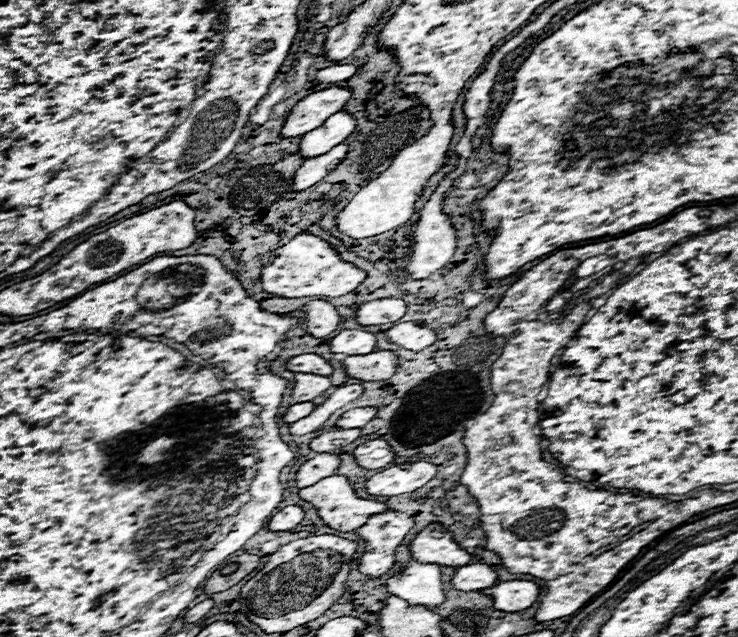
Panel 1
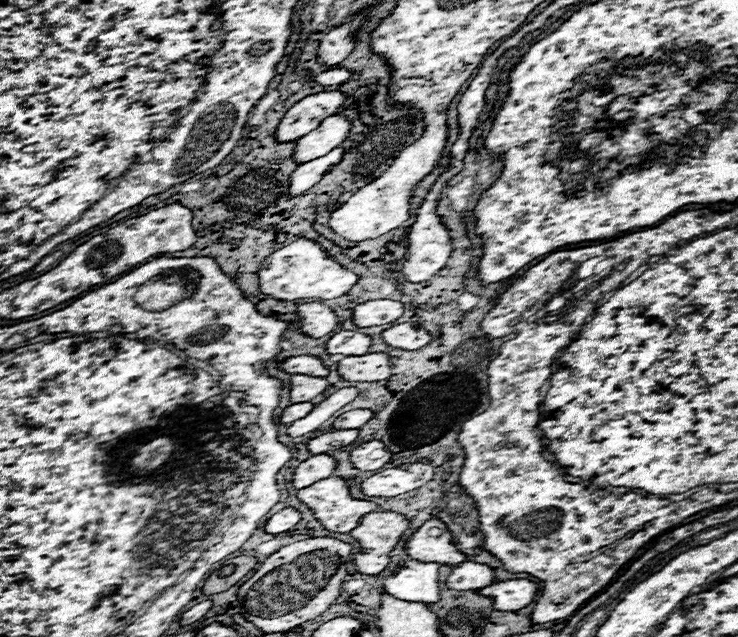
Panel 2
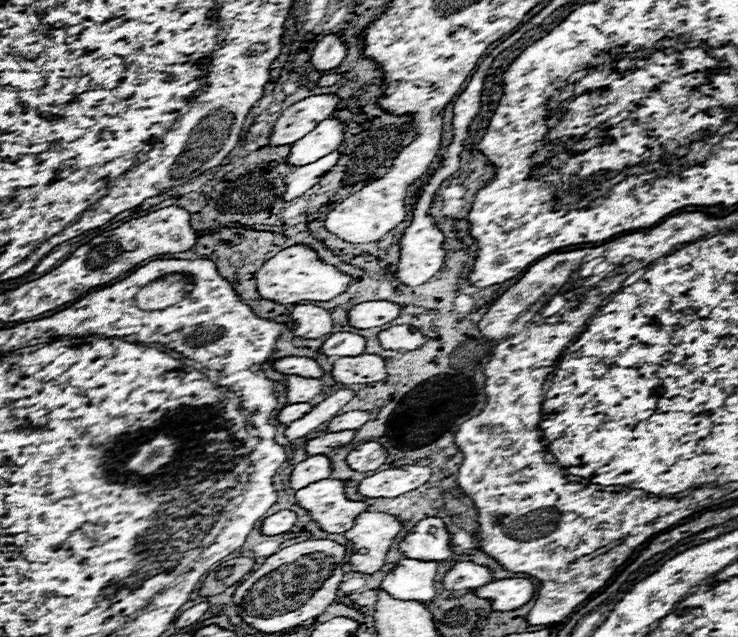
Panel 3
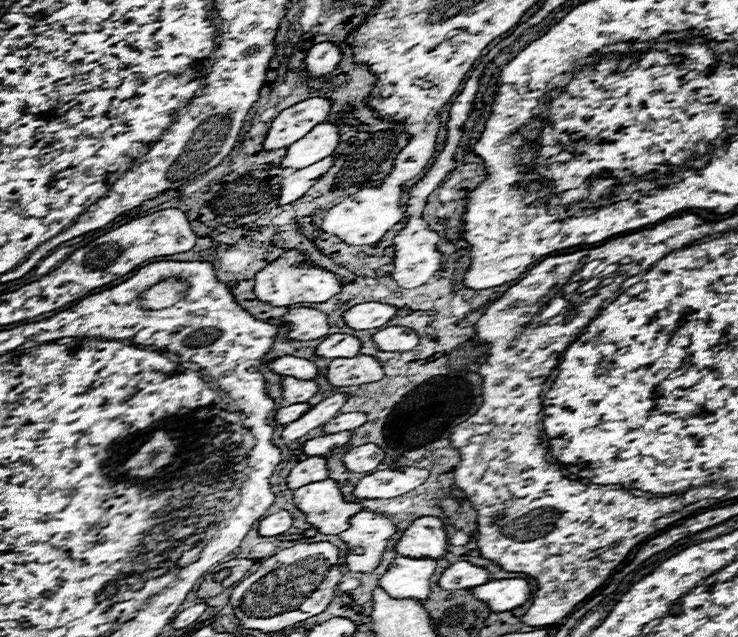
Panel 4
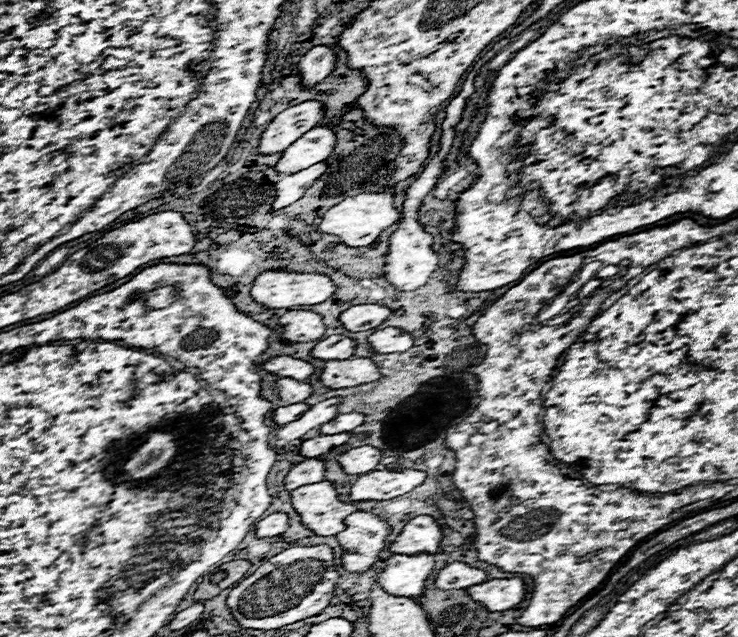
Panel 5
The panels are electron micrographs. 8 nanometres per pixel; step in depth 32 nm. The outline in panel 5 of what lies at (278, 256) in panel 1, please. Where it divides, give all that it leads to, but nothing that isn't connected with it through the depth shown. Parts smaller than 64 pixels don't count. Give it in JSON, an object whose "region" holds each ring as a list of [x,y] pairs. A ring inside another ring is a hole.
{"region":[[[266,270],[258,274],[250,294],[268,308],[312,306],[328,300],[336,292],[328,274]]]}

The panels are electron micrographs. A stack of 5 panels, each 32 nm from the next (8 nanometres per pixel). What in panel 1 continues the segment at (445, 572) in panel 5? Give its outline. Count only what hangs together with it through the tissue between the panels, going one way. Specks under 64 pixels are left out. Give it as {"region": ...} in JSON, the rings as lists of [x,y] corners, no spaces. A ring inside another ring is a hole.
{"region":[[[466,564],[456,568],[456,574],[452,578],[452,586],[456,590],[484,590],[498,582],[498,574],[488,564]]]}

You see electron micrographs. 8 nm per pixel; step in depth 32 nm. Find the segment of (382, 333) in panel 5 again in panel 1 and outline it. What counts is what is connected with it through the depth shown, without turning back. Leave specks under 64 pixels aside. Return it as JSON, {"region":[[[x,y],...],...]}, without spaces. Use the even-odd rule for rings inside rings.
{"region":[[[402,322],[396,324],[386,332],[388,340],[408,348],[408,350],[424,350],[436,342],[436,332],[424,324],[418,322]]]}

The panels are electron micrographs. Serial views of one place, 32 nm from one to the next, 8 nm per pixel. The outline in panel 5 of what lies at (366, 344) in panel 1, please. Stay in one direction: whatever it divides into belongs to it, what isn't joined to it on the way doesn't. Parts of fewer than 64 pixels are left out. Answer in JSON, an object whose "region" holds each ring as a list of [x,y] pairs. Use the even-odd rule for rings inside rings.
{"region":[[[334,334],[324,338],[322,342],[318,342],[312,350],[314,358],[322,358],[322,360],[340,360],[340,358],[352,358],[356,350],[356,340]]]}

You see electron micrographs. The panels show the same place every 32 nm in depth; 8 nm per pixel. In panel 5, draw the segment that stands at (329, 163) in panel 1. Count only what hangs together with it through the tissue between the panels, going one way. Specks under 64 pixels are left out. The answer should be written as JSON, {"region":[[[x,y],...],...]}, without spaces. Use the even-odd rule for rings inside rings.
{"region":[[[328,160],[320,162],[320,164],[312,164],[310,168],[304,168],[300,172],[288,174],[284,176],[278,184],[276,184],[276,200],[274,200],[274,210],[290,206],[292,202],[296,202],[298,198],[302,198],[302,194],[328,170]]]}

